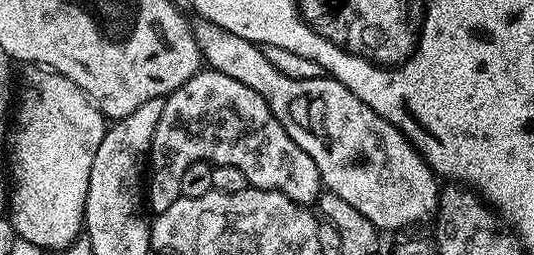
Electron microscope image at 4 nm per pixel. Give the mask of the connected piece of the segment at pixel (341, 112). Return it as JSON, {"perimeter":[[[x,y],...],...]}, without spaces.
{"perimeter":[[[198,18],[196,22],[192,24],[193,36],[201,50],[202,60],[212,70],[227,73],[227,77],[235,77],[235,81],[243,81],[243,85],[255,89],[255,93],[267,101],[279,125],[287,129],[287,137],[291,137],[291,141],[295,141],[295,145],[299,145],[299,149],[303,149],[303,153],[315,161],[315,169],[319,169],[324,190],[343,197],[343,201],[359,209],[359,213],[363,213],[363,217],[367,217],[367,221],[371,221],[371,225],[375,225],[382,233],[401,231],[424,219],[434,218],[439,202],[438,176],[427,166],[421,152],[413,147],[413,142],[402,131],[395,129],[395,125],[379,117],[371,105],[359,101],[359,97],[355,97],[347,85],[332,77],[287,77],[287,73],[279,73],[279,69],[267,61],[264,50],[250,39],[238,37],[236,33],[230,33],[206,19]]]}

